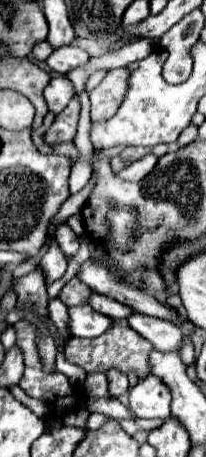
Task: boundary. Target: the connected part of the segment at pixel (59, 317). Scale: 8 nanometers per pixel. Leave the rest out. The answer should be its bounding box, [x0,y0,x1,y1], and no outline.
[48,298,68,338]

